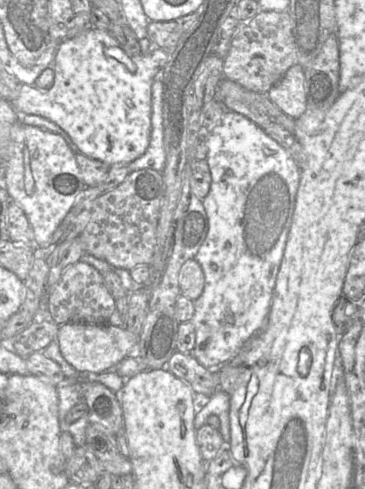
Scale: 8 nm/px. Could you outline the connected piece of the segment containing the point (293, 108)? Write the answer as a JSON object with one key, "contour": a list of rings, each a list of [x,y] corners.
{"contour":[[[299,64],[291,66],[267,95],[287,116],[299,118],[307,109],[304,68]]]}

